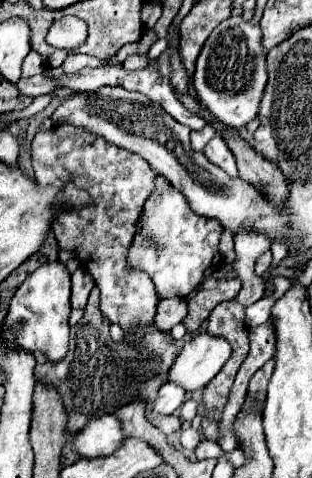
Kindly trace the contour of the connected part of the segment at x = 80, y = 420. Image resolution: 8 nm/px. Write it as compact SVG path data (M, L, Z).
M94 287L88 299L88 305L84 309L84 317L80 319L76 327L72 327L70 351L66 353L62 361L44 363L42 353L36 355L36 371L34 371L36 377L44 381L46 385L54 385L60 391L66 413L70 417L68 433L80 431L88 423L88 419L96 419L96 417L114 413L120 403L128 403L132 401L132 397L146 399L148 403L146 415L154 427L158 427L164 435L176 433L182 425L178 417L158 415L152 411L152 401L156 399L160 385L166 383L164 377L168 375L168 369L172 367L176 359L174 339L168 333L162 333L154 325L150 325L138 337L138 345L130 345L126 341L115 343L109 332L111 323L98 307L100 305L98 295L100 291Z

